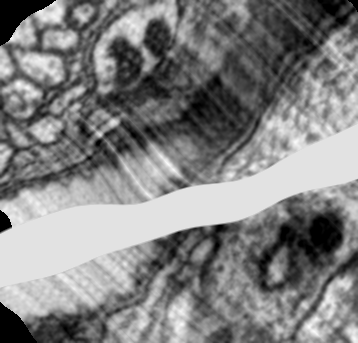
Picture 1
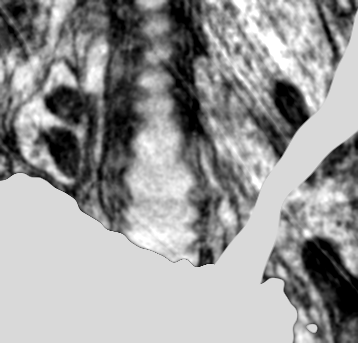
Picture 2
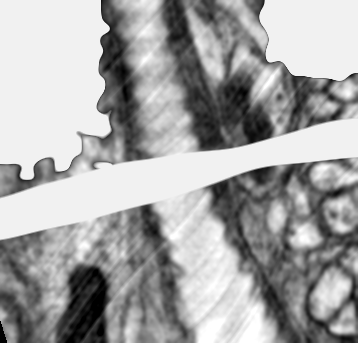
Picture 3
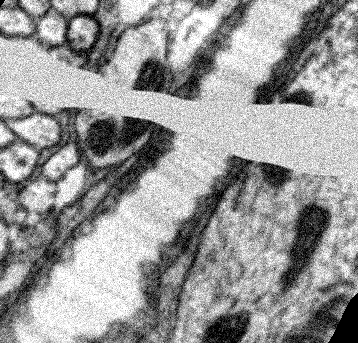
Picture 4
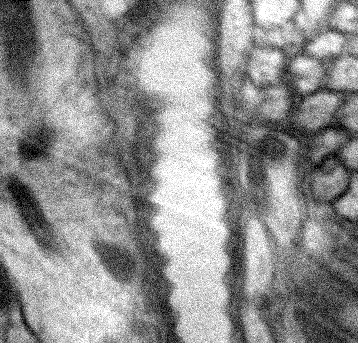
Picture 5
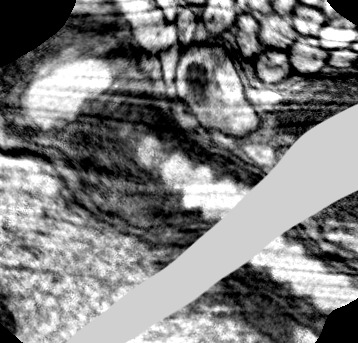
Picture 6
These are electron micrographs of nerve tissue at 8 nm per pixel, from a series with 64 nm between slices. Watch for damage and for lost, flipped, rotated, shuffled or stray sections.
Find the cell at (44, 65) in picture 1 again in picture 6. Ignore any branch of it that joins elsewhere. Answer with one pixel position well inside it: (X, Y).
(219, 10)

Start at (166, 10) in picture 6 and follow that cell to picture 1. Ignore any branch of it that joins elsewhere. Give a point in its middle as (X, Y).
(46, 130)

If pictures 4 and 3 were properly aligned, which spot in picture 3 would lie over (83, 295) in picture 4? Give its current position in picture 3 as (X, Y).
(228, 327)

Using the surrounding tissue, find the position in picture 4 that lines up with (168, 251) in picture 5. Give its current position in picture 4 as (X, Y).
(251, 95)

